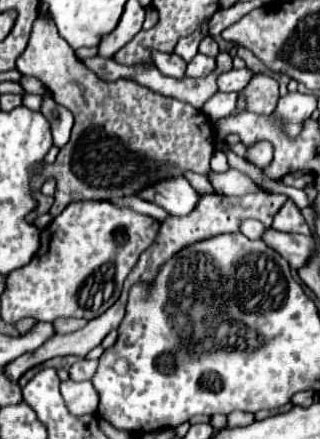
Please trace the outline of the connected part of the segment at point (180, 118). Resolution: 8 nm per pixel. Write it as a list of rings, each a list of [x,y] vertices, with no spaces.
[[[43,19],[35,21],[29,45],[17,59],[17,71],[21,75],[31,75],[41,79],[45,87],[51,91],[55,103],[61,103],[63,107],[67,107],[75,117],[69,143],[59,151],[53,165],[43,165],[43,177],[35,181],[39,187],[43,185],[47,177],[57,179],[55,203],[49,211],[53,217],[59,215],[71,201],[133,197],[133,195],[139,195],[145,187],[149,187],[149,183],[153,185],[165,179],[183,177],[187,171],[201,173],[201,175],[207,175],[211,171],[209,161],[215,153],[215,127],[209,121],[209,117],[203,115],[203,111],[191,107],[189,103],[181,103],[179,99],[159,95],[143,85],[137,85],[135,81],[119,79],[119,81],[107,83],[99,79],[93,71],[89,71],[77,59],[75,51],[59,35],[53,23]]]

